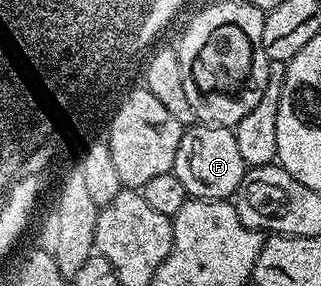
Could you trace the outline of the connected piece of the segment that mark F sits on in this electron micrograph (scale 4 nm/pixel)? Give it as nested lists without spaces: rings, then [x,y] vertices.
[[[192,125],[181,134],[172,171],[178,177],[178,181],[186,185],[191,198],[231,200],[238,185],[242,185],[245,170],[246,165],[242,161],[242,153],[238,149],[233,128]]]

